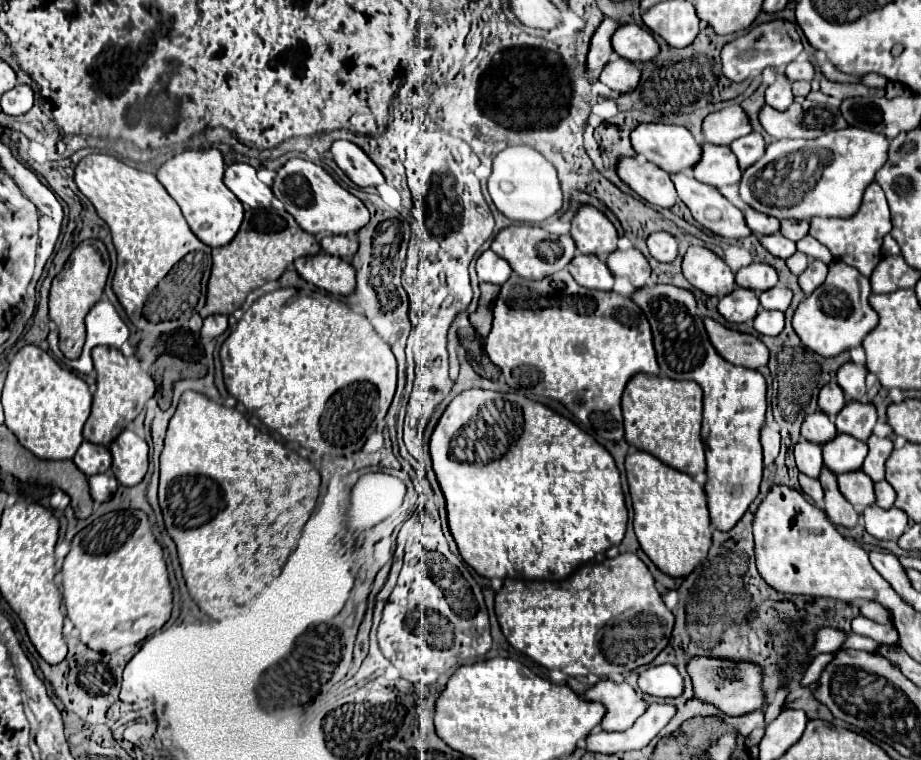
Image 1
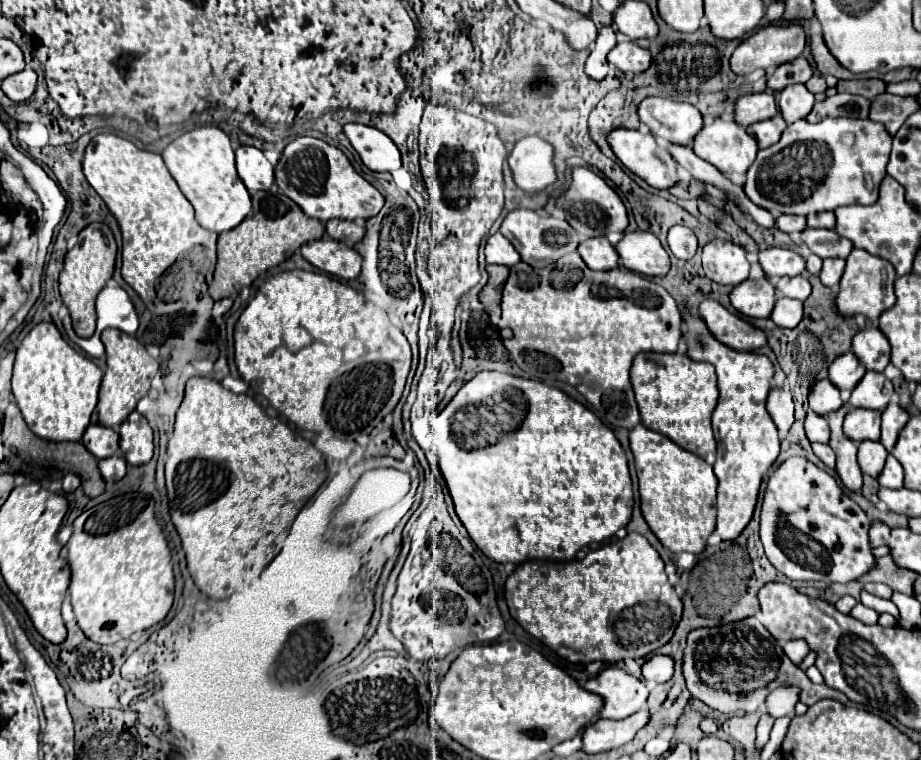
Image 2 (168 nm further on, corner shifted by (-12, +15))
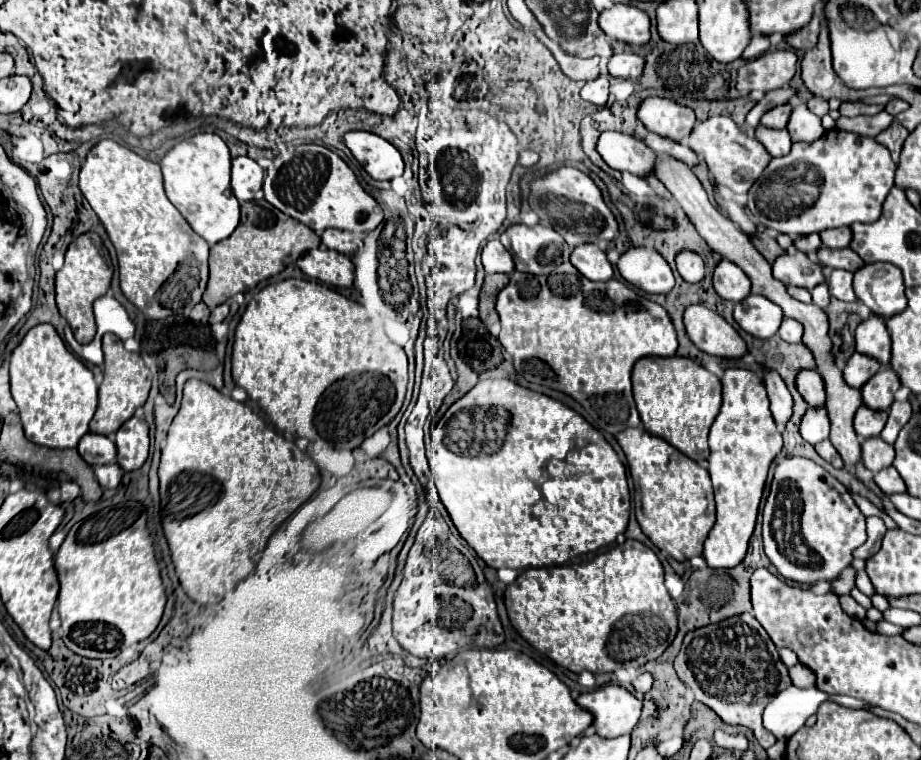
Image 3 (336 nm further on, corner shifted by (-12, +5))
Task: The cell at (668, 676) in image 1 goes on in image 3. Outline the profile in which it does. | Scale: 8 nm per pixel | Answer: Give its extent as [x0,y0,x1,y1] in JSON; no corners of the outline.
[631,673,653,693]

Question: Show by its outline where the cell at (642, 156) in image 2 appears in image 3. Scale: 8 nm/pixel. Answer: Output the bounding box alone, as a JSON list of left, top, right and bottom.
[597,133,655,177]

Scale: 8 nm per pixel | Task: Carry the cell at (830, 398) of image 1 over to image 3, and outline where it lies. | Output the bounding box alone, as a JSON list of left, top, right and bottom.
[845,353,881,387]

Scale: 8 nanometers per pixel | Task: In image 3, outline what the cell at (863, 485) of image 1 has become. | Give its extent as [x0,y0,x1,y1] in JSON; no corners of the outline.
[861,437,895,473]

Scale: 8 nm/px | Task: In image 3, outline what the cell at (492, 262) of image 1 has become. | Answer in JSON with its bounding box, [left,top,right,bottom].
[483,239,513,273]

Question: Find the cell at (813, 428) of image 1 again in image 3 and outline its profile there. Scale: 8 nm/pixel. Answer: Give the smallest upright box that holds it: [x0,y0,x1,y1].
[795,369,825,405]

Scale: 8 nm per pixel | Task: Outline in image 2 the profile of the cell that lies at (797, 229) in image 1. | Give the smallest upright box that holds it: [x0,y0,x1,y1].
[807,211,835,229]

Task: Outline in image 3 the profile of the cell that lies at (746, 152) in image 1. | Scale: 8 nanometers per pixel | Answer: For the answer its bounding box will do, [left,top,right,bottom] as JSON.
[755,127,791,157]

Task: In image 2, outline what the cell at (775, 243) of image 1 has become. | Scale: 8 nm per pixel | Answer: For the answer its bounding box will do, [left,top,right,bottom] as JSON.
[801,227,853,259]

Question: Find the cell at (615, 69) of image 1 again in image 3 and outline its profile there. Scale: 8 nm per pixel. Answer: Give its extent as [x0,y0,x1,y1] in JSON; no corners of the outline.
[607,51,645,79]

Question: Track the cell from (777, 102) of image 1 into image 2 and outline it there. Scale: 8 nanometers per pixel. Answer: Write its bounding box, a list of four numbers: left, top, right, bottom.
[779,83,815,123]

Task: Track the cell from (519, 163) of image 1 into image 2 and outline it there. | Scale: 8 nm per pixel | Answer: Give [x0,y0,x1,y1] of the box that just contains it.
[507,137,557,193]

